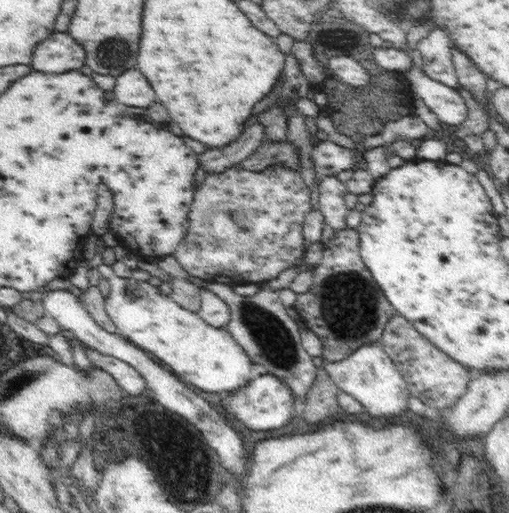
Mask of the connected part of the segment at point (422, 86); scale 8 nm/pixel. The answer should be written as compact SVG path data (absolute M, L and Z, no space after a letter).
M420 68L403 71L406 80L425 102L426 106L437 115L440 122L456 126L467 119L467 104L459 93L459 88L446 86L429 76Z

